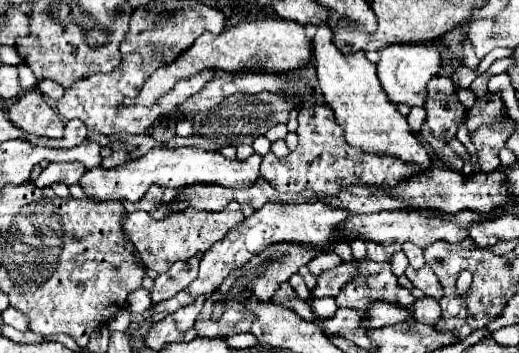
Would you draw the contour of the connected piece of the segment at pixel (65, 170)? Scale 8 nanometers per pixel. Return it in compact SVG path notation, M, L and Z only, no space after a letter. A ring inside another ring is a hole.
M71 161L71 163L49 163L47 169L43 169L43 173L39 175L37 181L33 181L39 187L49 187L53 183L65 183L65 185L73 185L77 183L85 173L85 167L79 161Z

